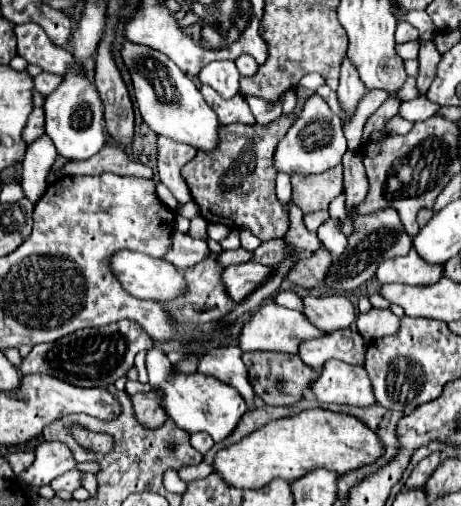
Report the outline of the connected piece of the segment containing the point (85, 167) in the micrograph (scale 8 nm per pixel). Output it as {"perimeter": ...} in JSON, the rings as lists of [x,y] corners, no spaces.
{"perimeter":[[[103,146],[95,156],[89,160],[77,162],[73,160],[65,174],[101,174],[101,172],[113,172],[113,174],[129,174],[129,176],[143,176],[153,178],[153,170],[141,162],[133,162],[123,148],[119,146]]]}

